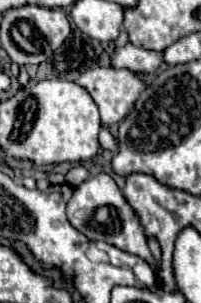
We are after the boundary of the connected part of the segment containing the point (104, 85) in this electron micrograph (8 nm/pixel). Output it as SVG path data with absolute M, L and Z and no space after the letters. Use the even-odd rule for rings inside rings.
M93 68L83 72L77 84L87 88L93 96L99 106L103 126L121 122L145 88L143 80L125 68Z

